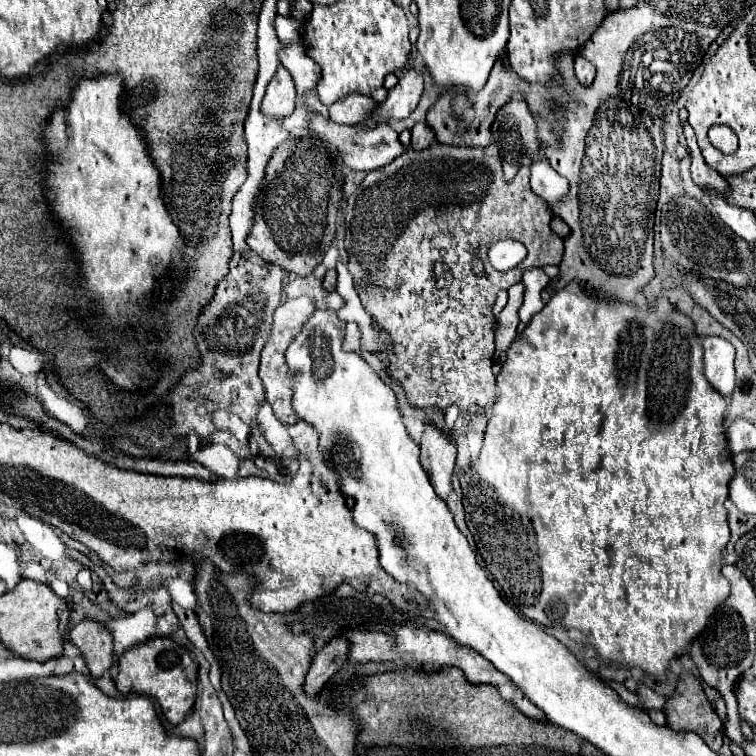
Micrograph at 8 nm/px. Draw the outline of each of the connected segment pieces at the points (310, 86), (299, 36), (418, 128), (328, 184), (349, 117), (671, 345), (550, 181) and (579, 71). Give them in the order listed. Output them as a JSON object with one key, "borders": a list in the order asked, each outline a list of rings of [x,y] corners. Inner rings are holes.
{"borders":[[[[283,45],[279,51],[279,59],[281,65],[287,67],[287,71],[293,75],[299,95],[315,91],[319,83],[319,65],[315,65],[315,61],[305,55],[303,45]]],[[[279,17],[275,19],[277,35],[281,43],[301,43],[303,41],[303,23],[293,17]]],[[[417,123],[411,129],[411,135],[413,135],[413,139],[411,139],[411,147],[413,149],[425,149],[435,137],[435,133],[431,131],[431,127],[427,123]]],[[[319,135],[289,139],[277,149],[255,203],[255,225],[247,237],[247,245],[267,263],[275,263],[301,277],[317,267],[335,239],[343,159],[331,149],[333,145]]],[[[351,93],[345,99],[335,101],[329,107],[329,115],[331,121],[339,125],[359,125],[367,115],[371,115],[371,111],[375,111],[375,107],[379,107],[379,103],[373,97]]],[[[569,283],[565,289],[557,291],[551,297],[551,301],[539,313],[535,313],[531,317],[531,321],[525,325],[523,333],[517,335],[515,341],[513,341],[513,345],[507,349],[507,359],[503,361],[501,373],[497,375],[497,401],[495,401],[493,409],[491,409],[491,417],[489,417],[489,425],[485,429],[485,441],[483,441],[481,453],[471,463],[469,469],[461,471],[461,489],[463,489],[463,507],[465,507],[467,527],[475,535],[477,551],[481,553],[487,569],[493,573],[493,577],[501,585],[501,589],[507,595],[509,603],[521,615],[525,615],[527,619],[531,619],[535,623],[549,625],[549,627],[563,625],[567,629],[581,631],[583,635],[587,635],[587,643],[597,649],[597,655],[603,661],[613,661],[613,663],[621,663],[621,665],[627,665],[627,667],[639,667],[639,669],[649,671],[651,675],[655,675],[655,679],[663,679],[665,671],[669,667],[669,661],[675,659],[675,657],[679,657],[679,655],[683,655],[683,649],[687,647],[687,643],[697,633],[701,633],[705,629],[709,617],[715,613],[715,609],[729,595],[729,581],[723,579],[723,575],[721,575],[721,565],[723,565],[721,551],[729,543],[727,509],[723,507],[723,503],[729,497],[729,481],[735,475],[735,465],[733,465],[731,451],[727,451],[727,435],[725,435],[725,427],[723,427],[725,409],[727,409],[727,401],[723,399],[723,395],[719,395],[707,383],[707,379],[703,375],[703,345],[701,345],[701,339],[695,335],[695,325],[691,323],[691,319],[687,319],[687,315],[675,311],[675,307],[671,307],[669,299],[657,299],[657,303],[653,307],[641,309],[641,307],[631,305],[631,303],[619,303],[615,299],[599,299],[599,295],[587,295],[587,291],[583,291],[583,287],[579,287],[579,283]]],[[[545,159],[531,165],[531,189],[543,197],[549,205],[555,205],[563,195],[567,195],[567,179],[561,177]]],[[[577,55],[575,57],[575,75],[577,75],[581,85],[589,87],[593,83],[593,79],[595,79],[595,65],[589,63],[587,59],[583,59],[581,55]]]]}

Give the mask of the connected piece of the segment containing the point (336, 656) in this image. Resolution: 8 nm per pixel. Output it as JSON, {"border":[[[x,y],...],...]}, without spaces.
{"border":[[[335,637],[313,657],[311,669],[309,669],[307,679],[305,679],[305,691],[317,693],[343,663],[349,663],[349,659],[347,659],[347,639]]]}

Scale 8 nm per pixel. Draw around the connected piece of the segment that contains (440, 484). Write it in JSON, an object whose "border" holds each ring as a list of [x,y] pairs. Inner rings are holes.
{"border":[[[425,423],[423,439],[421,439],[421,463],[427,471],[437,495],[447,499],[451,489],[451,475],[455,467],[455,441],[451,435],[443,433],[431,423]]]}

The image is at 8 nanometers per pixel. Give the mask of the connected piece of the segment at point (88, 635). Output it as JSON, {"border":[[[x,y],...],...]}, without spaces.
{"border":[[[87,619],[75,625],[67,639],[77,645],[87,659],[89,671],[93,677],[103,675],[113,663],[113,635],[99,621]]]}

